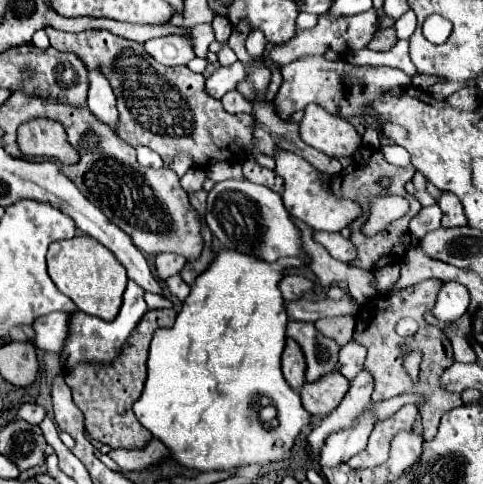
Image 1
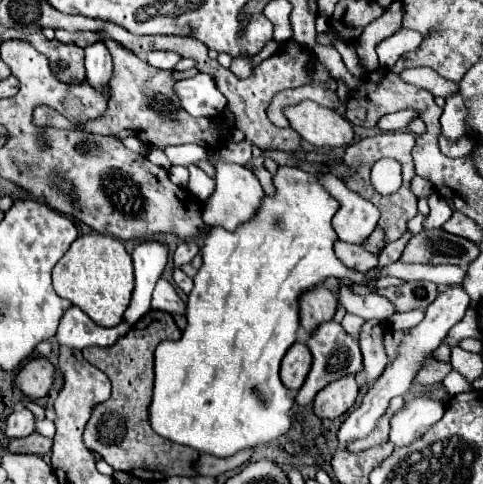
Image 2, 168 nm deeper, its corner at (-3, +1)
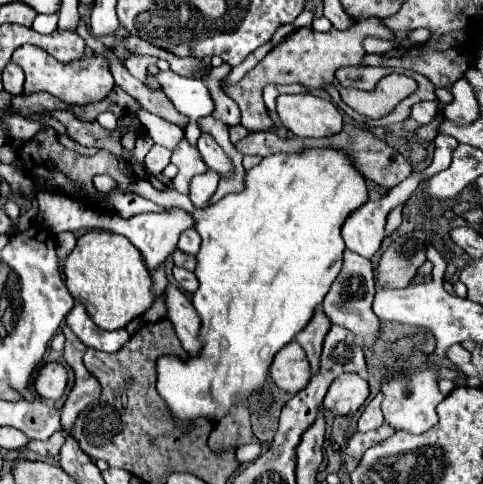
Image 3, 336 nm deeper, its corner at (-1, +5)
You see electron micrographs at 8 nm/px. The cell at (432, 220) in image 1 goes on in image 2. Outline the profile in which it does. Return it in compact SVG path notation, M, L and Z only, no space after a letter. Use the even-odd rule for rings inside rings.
M432 194L428 198L428 204L430 204L430 212L428 216L424 218L424 230L432 230L432 228L440 228L448 216L452 214L452 208L448 206L448 202L444 198L440 198L438 194Z

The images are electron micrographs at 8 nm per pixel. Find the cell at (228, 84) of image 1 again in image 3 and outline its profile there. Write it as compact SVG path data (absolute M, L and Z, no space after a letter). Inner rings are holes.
M172 70L158 72L158 74L154 74L154 78L180 114L188 116L194 122L198 118L212 114L214 102L212 102L212 96L202 80L178 76Z

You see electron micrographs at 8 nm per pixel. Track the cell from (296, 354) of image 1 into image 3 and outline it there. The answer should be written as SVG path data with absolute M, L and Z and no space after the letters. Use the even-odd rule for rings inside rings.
M290 342L288 346L284 346L274 356L274 362L270 366L270 376L278 388L290 394L304 390L304 386L312 378L310 362L306 358L304 348L298 342Z

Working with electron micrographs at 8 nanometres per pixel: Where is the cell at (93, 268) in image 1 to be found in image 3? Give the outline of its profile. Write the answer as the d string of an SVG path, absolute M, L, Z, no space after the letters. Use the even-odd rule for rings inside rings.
M94 230L78 238L76 248L64 264L64 274L70 294L86 306L88 314L102 330L124 328L134 318L142 316L154 300L152 276L140 250L114 232Z

